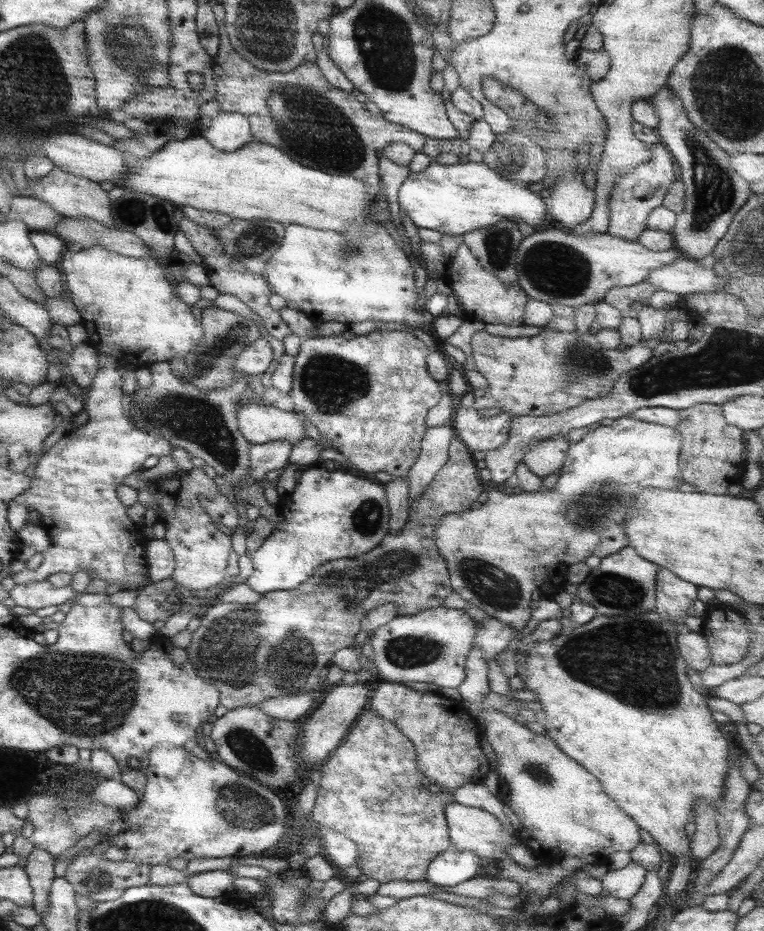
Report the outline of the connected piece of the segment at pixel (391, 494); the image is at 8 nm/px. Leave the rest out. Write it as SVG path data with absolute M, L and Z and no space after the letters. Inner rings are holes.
M391 478L382 488L388 507L388 534L393 536L393 533L399 532L407 522L409 488L406 478Z

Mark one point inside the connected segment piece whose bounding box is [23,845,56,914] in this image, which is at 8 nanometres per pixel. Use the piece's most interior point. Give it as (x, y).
(39, 864)

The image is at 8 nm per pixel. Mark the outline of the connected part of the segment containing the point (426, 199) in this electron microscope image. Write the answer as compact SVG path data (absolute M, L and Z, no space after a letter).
M434 161L423 171L410 173L398 188L397 202L399 209L407 214L416 227L437 230L440 234L447 234L447 236L462 236L473 230L493 226L503 219L513 222L520 220L535 228L545 220L546 213L545 199L539 193L529 190L523 184L499 176L482 162L472 161L458 162L453 165L441 165Z

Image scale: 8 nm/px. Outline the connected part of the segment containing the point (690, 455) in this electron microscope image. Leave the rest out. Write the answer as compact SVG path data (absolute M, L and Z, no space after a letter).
M694 404L692 407L678 410L679 424L675 430L680 434L679 474L685 484L695 488L695 492L725 495L729 485L740 483L744 469L743 431L725 422L720 405Z

